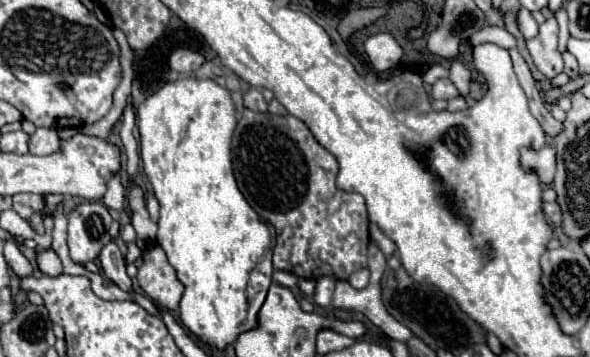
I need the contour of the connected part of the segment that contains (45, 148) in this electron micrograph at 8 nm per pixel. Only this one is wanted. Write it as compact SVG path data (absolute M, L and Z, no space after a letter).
M36 128L30 136L30 152L32 154L52 154L60 146L60 138L54 128Z

